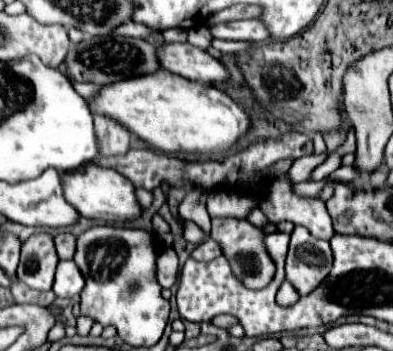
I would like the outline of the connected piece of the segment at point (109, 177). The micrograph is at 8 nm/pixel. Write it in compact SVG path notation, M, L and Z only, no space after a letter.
M90 160L90 164L82 164L82 168L60 174L62 182L66 184L66 188L62 188L66 192L66 200L70 200L70 204L74 204L74 208L78 208L84 218L116 222L134 220L142 212L140 204L134 198L134 184L130 184L130 180L126 180L120 172L112 168L102 168L94 160Z

